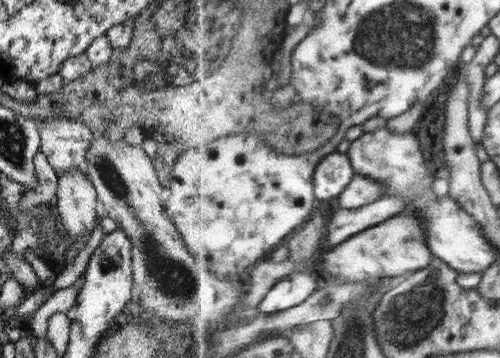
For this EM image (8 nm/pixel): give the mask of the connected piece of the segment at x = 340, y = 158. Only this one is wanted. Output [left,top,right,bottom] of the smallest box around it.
[315,151,356,204]

